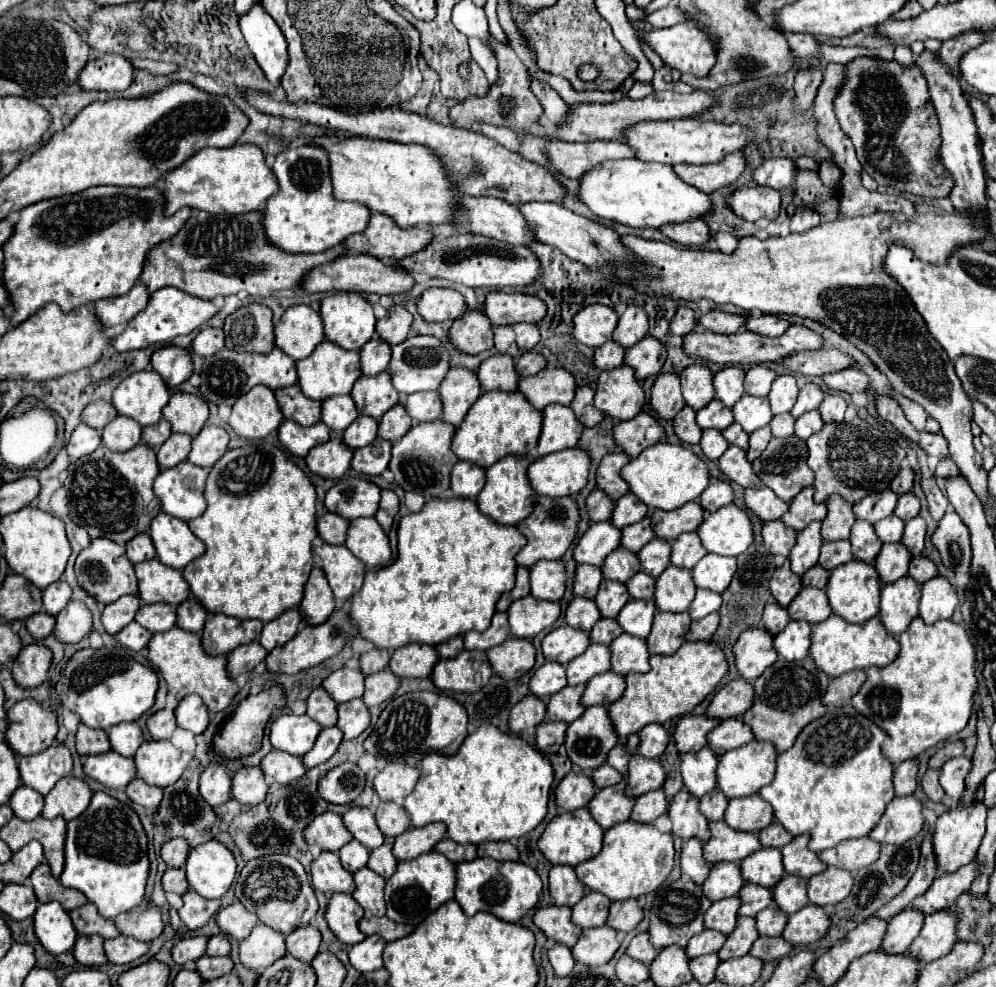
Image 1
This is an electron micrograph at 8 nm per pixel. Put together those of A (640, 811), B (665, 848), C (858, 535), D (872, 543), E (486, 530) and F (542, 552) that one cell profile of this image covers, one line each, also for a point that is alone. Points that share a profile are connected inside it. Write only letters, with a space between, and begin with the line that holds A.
A
B
C D
E
F

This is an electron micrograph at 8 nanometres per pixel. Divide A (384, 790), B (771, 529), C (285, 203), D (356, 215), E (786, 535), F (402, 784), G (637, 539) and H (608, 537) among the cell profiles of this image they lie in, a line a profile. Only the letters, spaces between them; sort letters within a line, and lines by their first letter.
A F
B E
C D
G
H

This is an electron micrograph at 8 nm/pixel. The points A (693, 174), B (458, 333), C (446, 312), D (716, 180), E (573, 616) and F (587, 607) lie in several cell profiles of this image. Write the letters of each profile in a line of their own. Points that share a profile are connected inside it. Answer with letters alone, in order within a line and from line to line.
A D
B
C
E F

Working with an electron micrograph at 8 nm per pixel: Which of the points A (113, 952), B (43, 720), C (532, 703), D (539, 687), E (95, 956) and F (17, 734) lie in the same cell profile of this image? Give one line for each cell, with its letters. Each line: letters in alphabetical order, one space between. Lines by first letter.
A
B F
C
D
E

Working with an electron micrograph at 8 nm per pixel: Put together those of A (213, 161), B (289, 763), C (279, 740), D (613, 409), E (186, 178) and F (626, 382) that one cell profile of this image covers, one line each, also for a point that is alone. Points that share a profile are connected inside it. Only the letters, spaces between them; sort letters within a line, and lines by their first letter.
A E
B
C
D F

